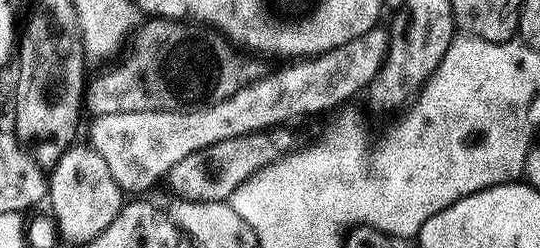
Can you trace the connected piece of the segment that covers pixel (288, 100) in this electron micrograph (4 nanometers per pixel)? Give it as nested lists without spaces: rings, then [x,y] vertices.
[[[374,28],[325,54],[290,61],[282,65],[285,66],[282,70],[266,73],[264,78],[245,86],[235,96],[206,110],[152,110],[96,116],[89,126],[87,142],[107,160],[107,168],[111,168],[122,191],[141,196],[160,178],[162,181],[168,176],[179,160],[191,156],[191,152],[219,144],[219,140],[284,127],[292,118],[301,118],[304,114],[321,114],[335,106],[344,107],[360,90],[361,93],[368,91],[388,52],[388,29]]]

